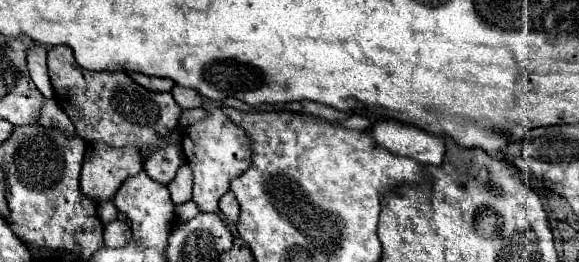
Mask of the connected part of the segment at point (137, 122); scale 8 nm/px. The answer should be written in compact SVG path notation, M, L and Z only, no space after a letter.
M68 46L48 50L48 74L58 106L72 120L76 134L86 142L106 142L110 146L138 146L150 150L160 146L176 128L180 106L168 92L150 92L132 82L126 72L90 72L76 64Z

